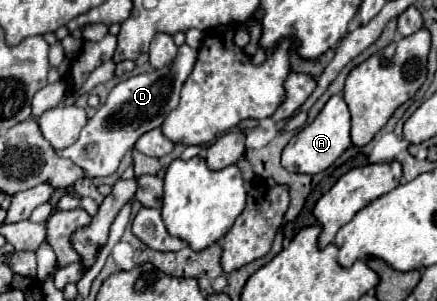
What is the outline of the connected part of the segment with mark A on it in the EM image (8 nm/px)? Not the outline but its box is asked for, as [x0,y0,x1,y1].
[281,96,351,174]

